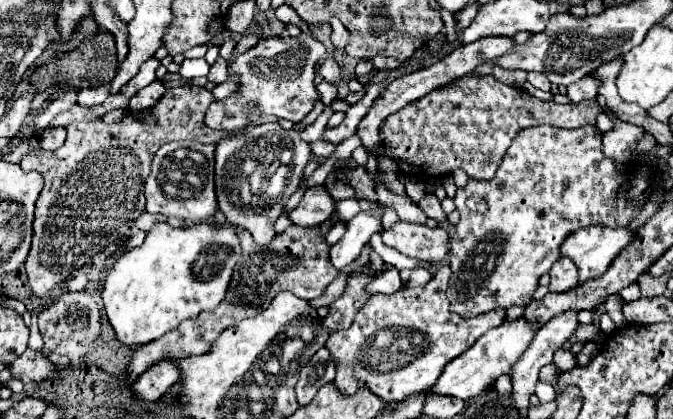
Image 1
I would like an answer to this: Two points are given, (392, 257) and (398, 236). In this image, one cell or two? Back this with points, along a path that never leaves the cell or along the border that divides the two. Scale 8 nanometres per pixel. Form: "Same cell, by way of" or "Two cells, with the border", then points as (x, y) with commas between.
Two cells, with the border (381, 233), (381, 239), (386, 246), (396, 249), (400, 254), (404, 254), (404, 256), (415, 258), (417, 261), (429, 262), (433, 267)

